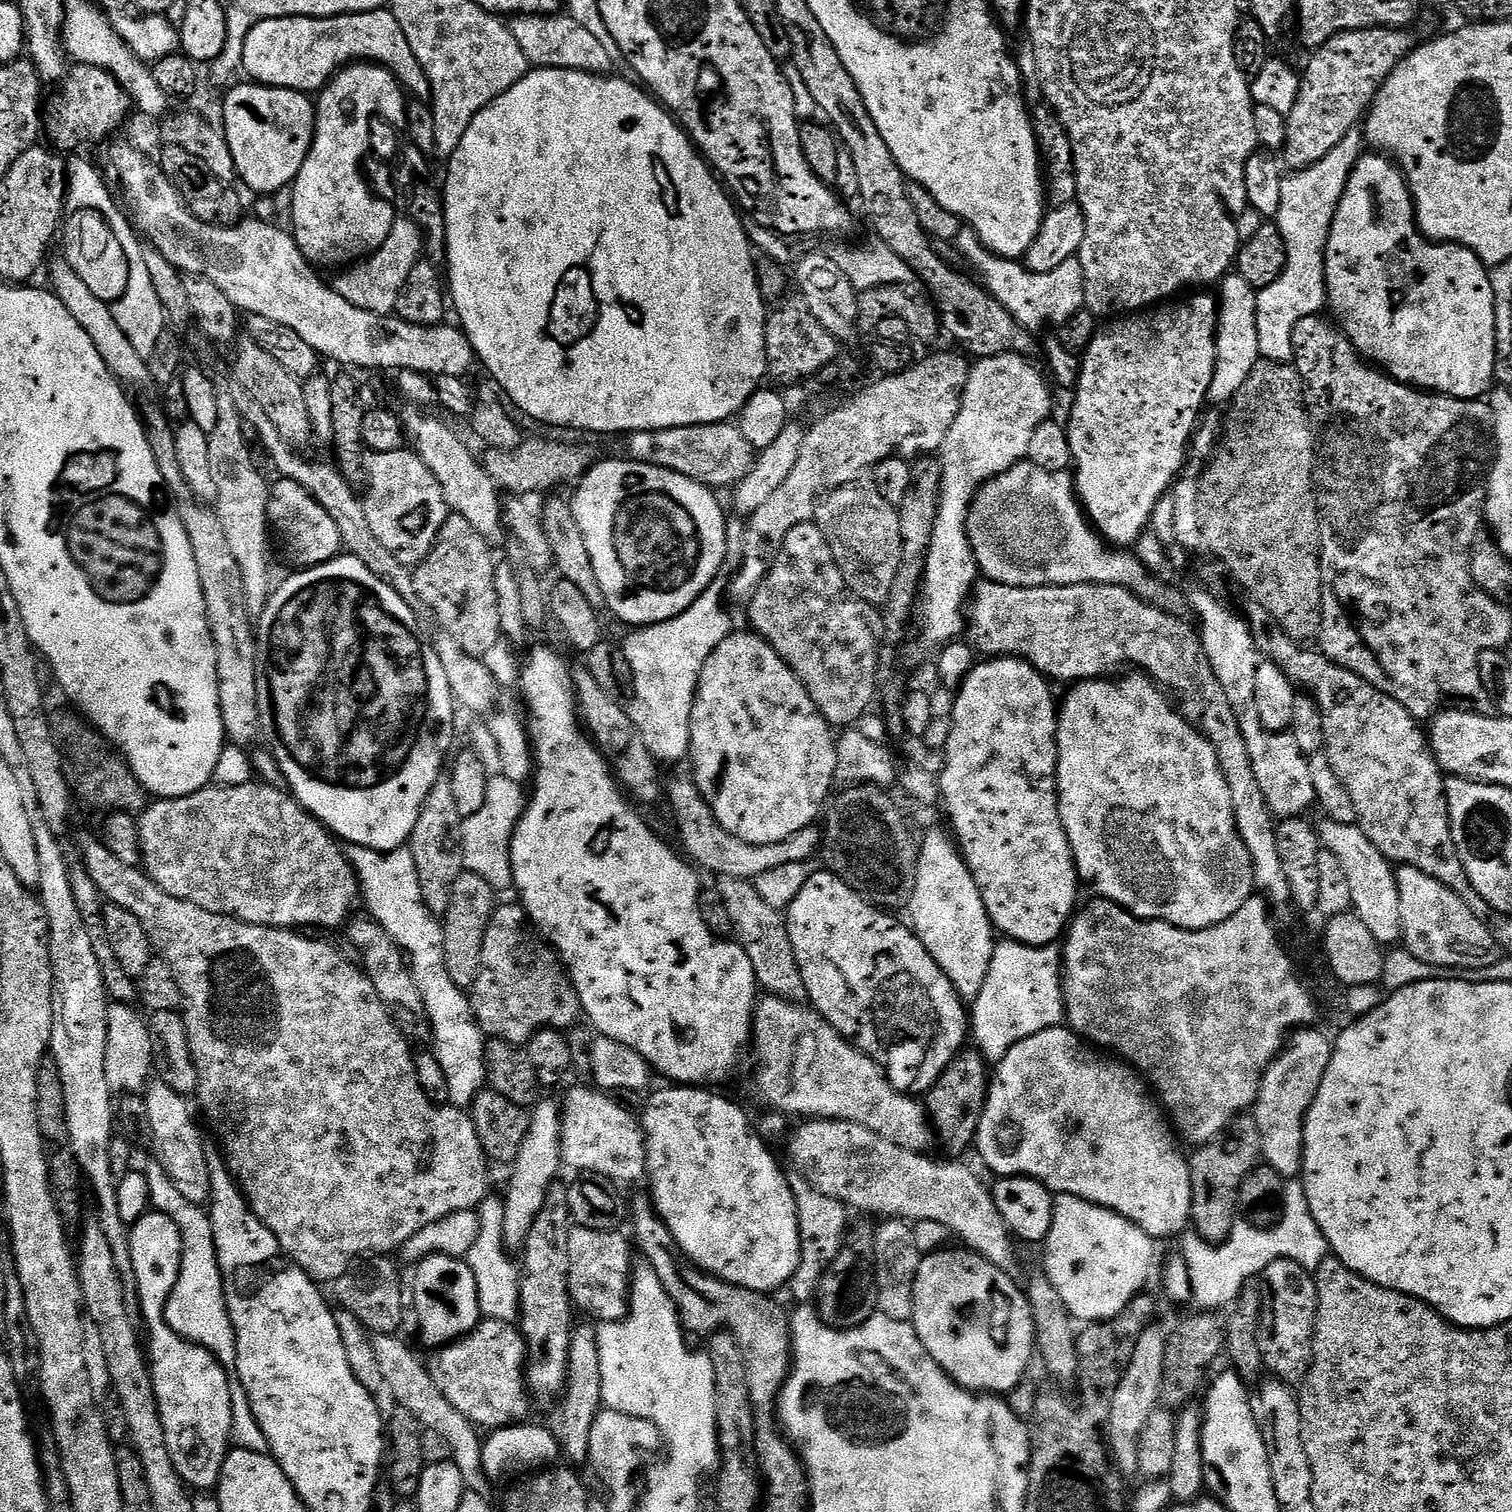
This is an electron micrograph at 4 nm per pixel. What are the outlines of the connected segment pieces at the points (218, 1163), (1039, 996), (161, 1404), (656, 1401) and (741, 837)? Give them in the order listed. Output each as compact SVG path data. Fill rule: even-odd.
M214 1154L207 1157L209 1168L210 1206L208 1205L209 1220L212 1224L213 1240L215 1242L216 1261L219 1264L225 1289L233 1289L236 1273L242 1268L252 1268L262 1265L268 1254L279 1251L279 1244L269 1230L255 1215L248 1201L232 1179L232 1175L223 1159Z
M1048 968L1044 970L1044 974L1040 974L1036 980L1032 978L1014 980L1014 984L1018 984L1014 986L1014 990L1008 988L1012 986L1012 980L994 976L984 979L973 1005L974 1012L972 1008L970 1026L972 1038L977 1042L975 1045L987 1063L1001 1062L1005 1054L1016 1044L1025 1043L1030 1037L1057 1027L1063 1021L1066 1008L1064 990L1042 988L1042 982L1050 978Z
M184 1338L175 1342L176 1348L156 1348L152 1356L150 1352L156 1404L176 1473L189 1485L197 1484L200 1490L208 1490L220 1479L224 1457L233 1439L229 1380L224 1367L208 1349Z
M649 1266L640 1267L631 1275L631 1295L630 1295L630 1311L625 1319L621 1319L619 1323L601 1323L598 1328L597 1346L600 1348L600 1374L601 1374L601 1396L603 1407L611 1411L612 1414L618 1414L621 1408L628 1408L628 1413L636 1412L633 1421L640 1422L644 1416L652 1416L652 1422L656 1423L651 1426L657 1433L663 1428L668 1428L668 1436L672 1436L672 1444L712 1444L712 1436L717 1432L716 1427L716 1410L715 1410L715 1370L712 1365L712 1357L707 1351L702 1350L695 1356L688 1349L688 1344L684 1341L685 1329L682 1327L681 1317L678 1315L678 1308L673 1303L663 1284L659 1282L657 1274ZM684 1416L700 1416L700 1420L684 1420Z
M705 678L701 679L696 687L696 698L692 703L692 714L689 718L690 761L692 760L692 772L696 775L694 783L708 803L708 807L712 809L720 829L743 845L757 846L782 843L804 828L815 825L818 820L816 815L820 812L820 803L827 798L828 791L832 788L832 779L836 776L836 770L838 771L837 741L834 736L832 738L831 731L833 732L833 729L828 721L820 715L807 690L800 684L709 684Z

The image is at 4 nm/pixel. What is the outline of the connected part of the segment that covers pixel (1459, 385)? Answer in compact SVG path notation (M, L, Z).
M1338 206L1332 230L1328 235L1328 245L1324 248L1324 276L1327 292L1327 307L1344 308L1344 316L1352 316L1352 320L1339 320L1338 327L1344 333L1345 339L1351 342L1353 348L1360 353L1365 361L1371 362L1377 369L1383 370L1391 379L1398 380L1416 390L1427 390L1445 398L1476 402L1476 399L1494 384L1496 374L1496 319L1495 294L1492 289L1492 276L1482 261L1469 251L1455 244L1429 242L1417 232L1404 232L1404 228L1392 228L1392 232L1372 232L1368 224L1364 224L1368 216L1364 212L1348 212L1348 208Z

